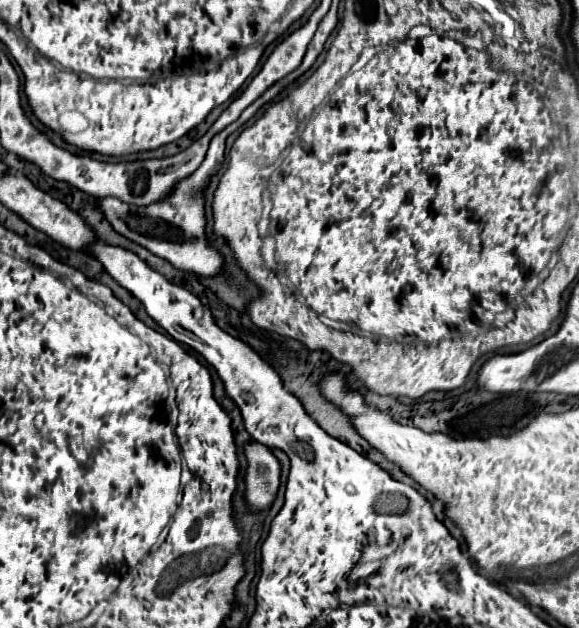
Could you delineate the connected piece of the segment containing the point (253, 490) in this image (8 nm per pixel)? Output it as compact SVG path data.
M253 441L245 447L247 455L247 471L245 471L245 499L251 509L263 511L271 507L277 489L279 489L279 475L281 465L271 453L269 447Z

